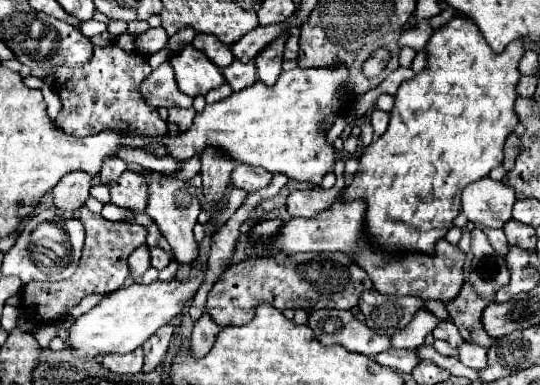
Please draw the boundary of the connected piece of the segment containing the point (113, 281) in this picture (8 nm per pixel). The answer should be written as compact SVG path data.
M86 206L80 208L80 220L86 228L86 242L82 250L82 258L78 264L78 270L72 278L62 282L28 282L22 290L22 304L20 310L26 314L26 318L34 322L52 322L58 324L68 318L68 312L88 294L94 292L114 292L124 286L124 280L130 274L128 268L128 256L146 242L146 228L130 222L112 222L104 220L100 214L92 214Z

